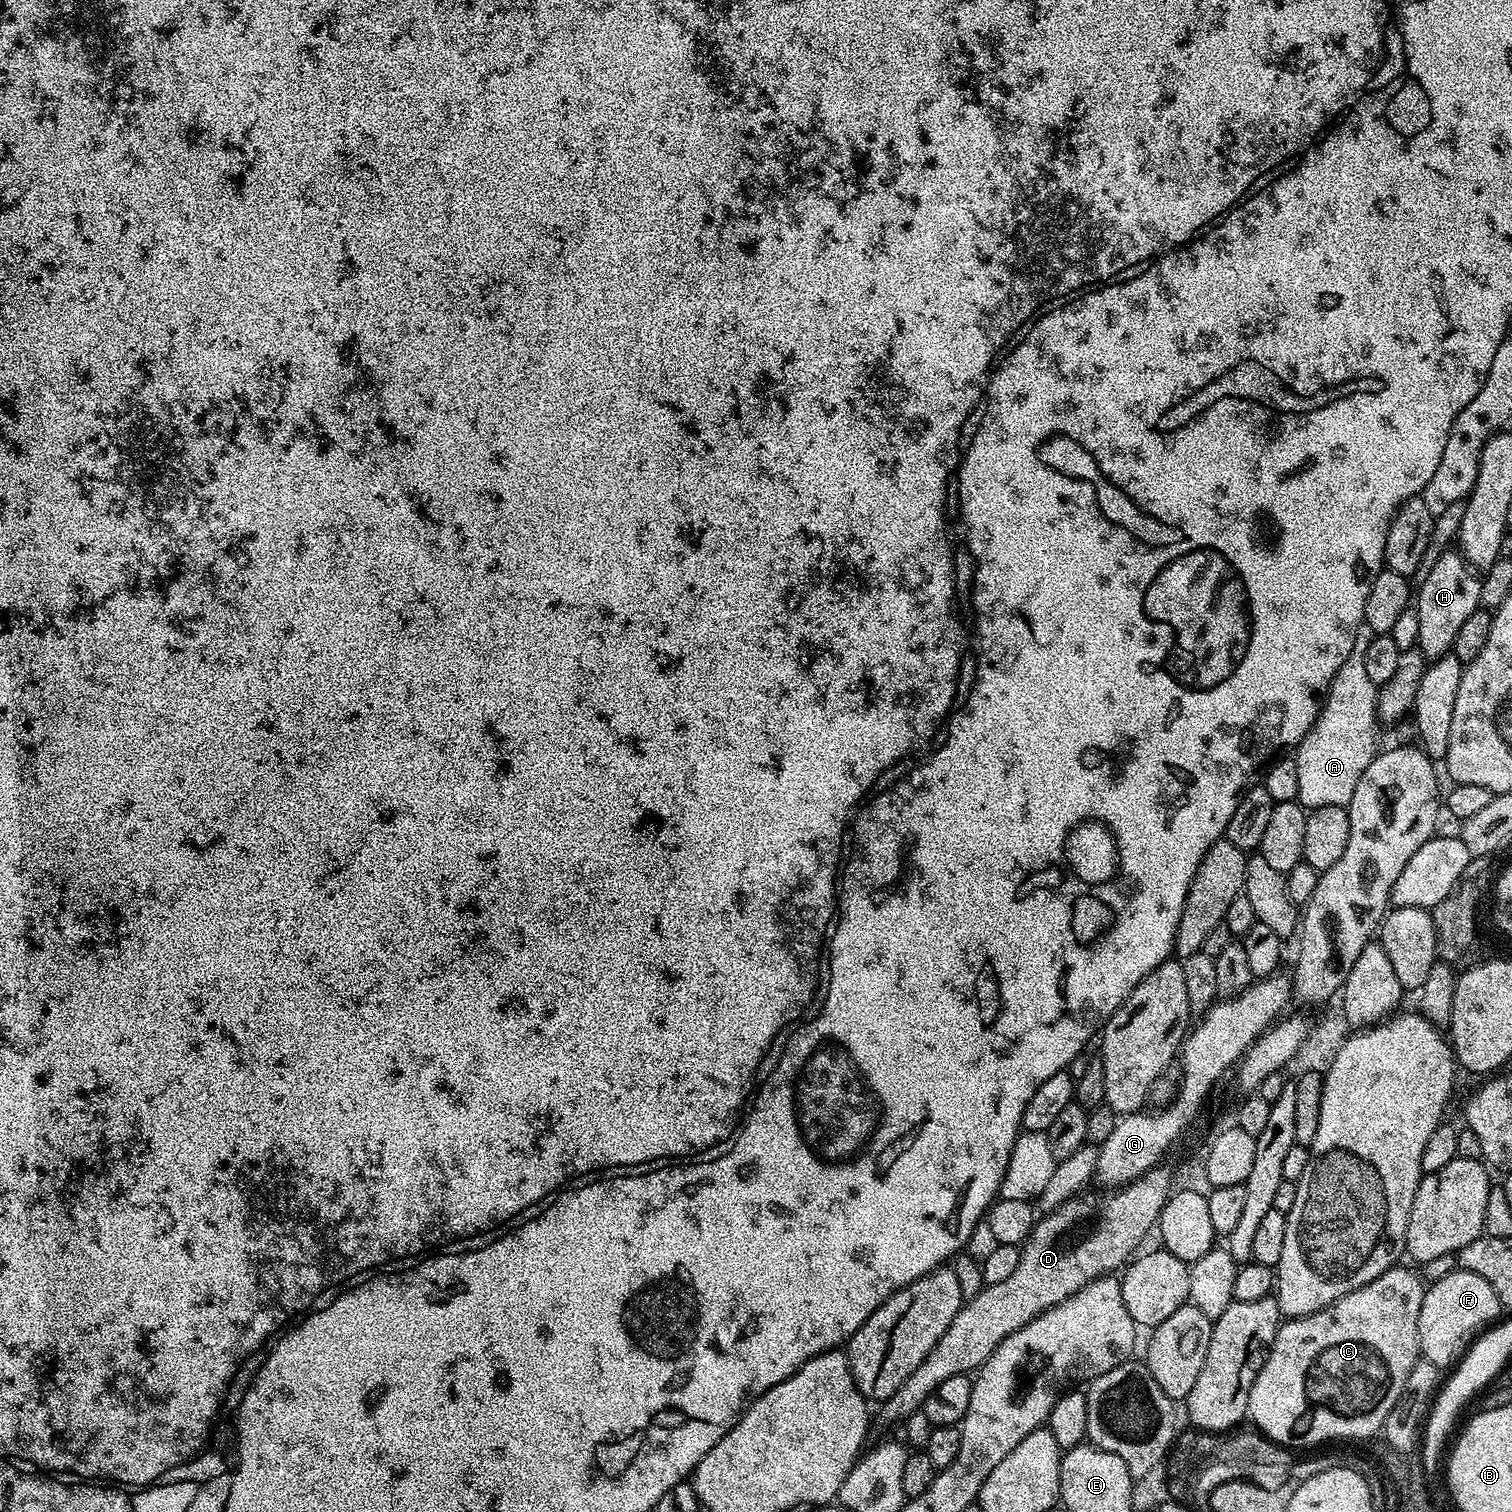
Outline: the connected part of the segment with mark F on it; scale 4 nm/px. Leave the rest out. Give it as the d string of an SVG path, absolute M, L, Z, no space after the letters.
M1457 1270L1446 1274L1446 1278L1431 1281L1425 1287L1422 1298L1422 1310L1418 1314L1418 1342L1420 1343L1420 1356L1425 1360L1434 1362L1442 1370L1448 1370L1461 1360L1471 1347L1473 1341L1489 1326L1497 1323L1502 1305L1498 1294L1494 1294L1494 1286L1486 1282L1486 1278L1478 1278L1478 1274Z

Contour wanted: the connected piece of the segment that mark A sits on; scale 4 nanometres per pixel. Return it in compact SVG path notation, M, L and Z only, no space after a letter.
M1358 638L1350 658L1338 670L1323 697L1320 712L1314 726L1294 749L1298 770L1298 794L1296 800L1305 809L1318 806L1347 806L1354 798L1354 786L1362 778L1362 770L1370 766L1378 751L1376 745L1376 694L1377 685L1372 684L1363 666L1363 654L1368 640Z

